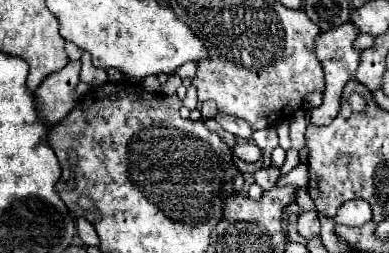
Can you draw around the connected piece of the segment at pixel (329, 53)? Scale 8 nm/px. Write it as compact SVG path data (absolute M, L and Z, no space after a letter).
M351 22L347 24L341 24L337 28L331 28L329 32L323 32L319 38L317 38L317 48L315 48L315 54L317 58L321 60L323 64L323 72L325 72L325 94L323 94L323 104L319 108L313 108L311 110L311 122L317 124L317 126L325 126L329 124L337 112L339 112L339 100L341 100L341 90L343 86L355 78L355 72L357 72L357 64L361 62L361 50L355 48L355 40L357 40L359 32L357 32L357 26L353 26Z

